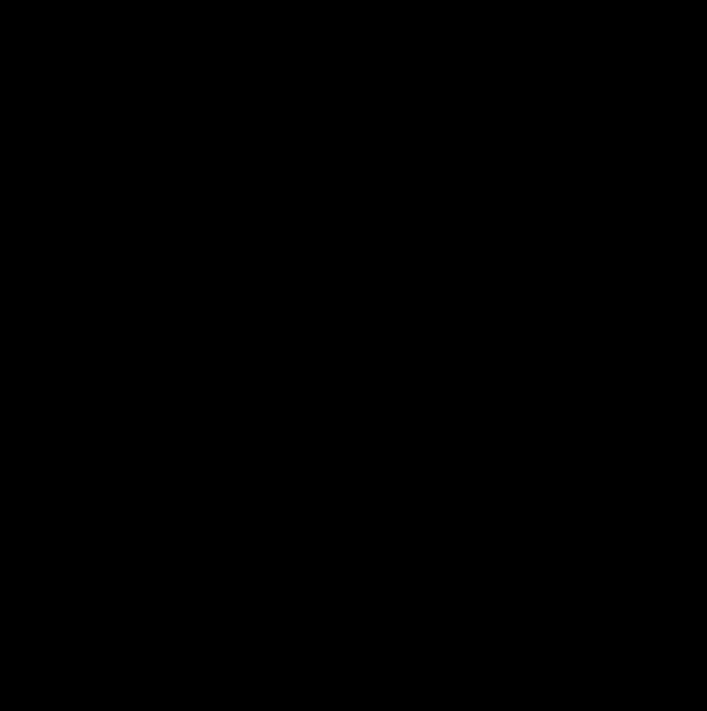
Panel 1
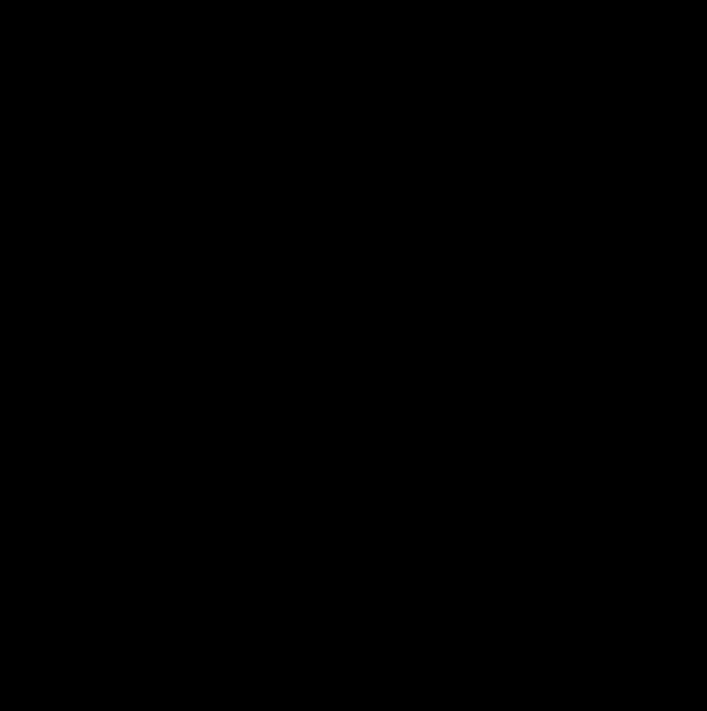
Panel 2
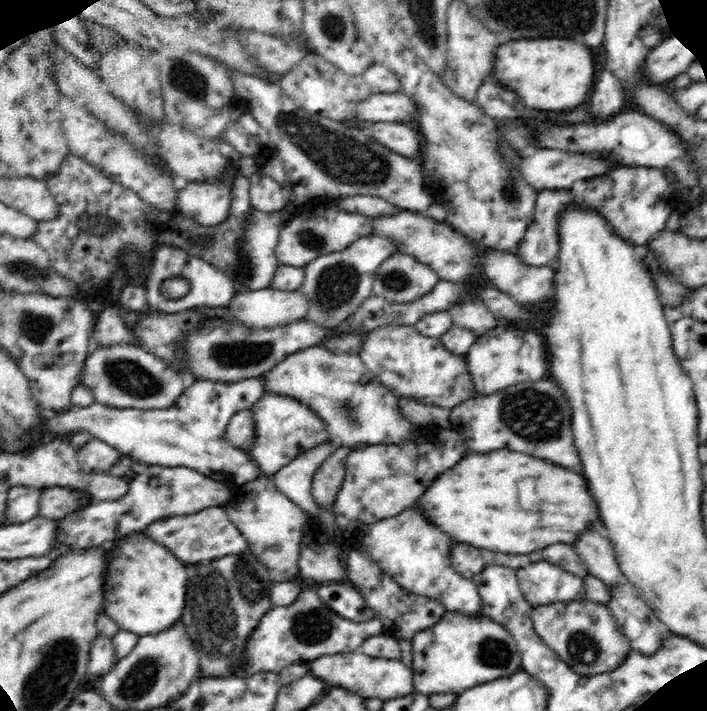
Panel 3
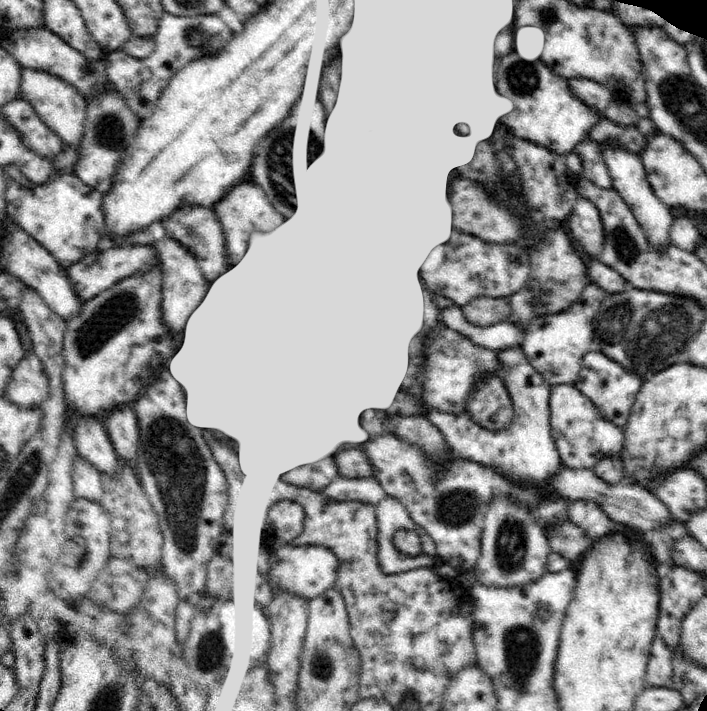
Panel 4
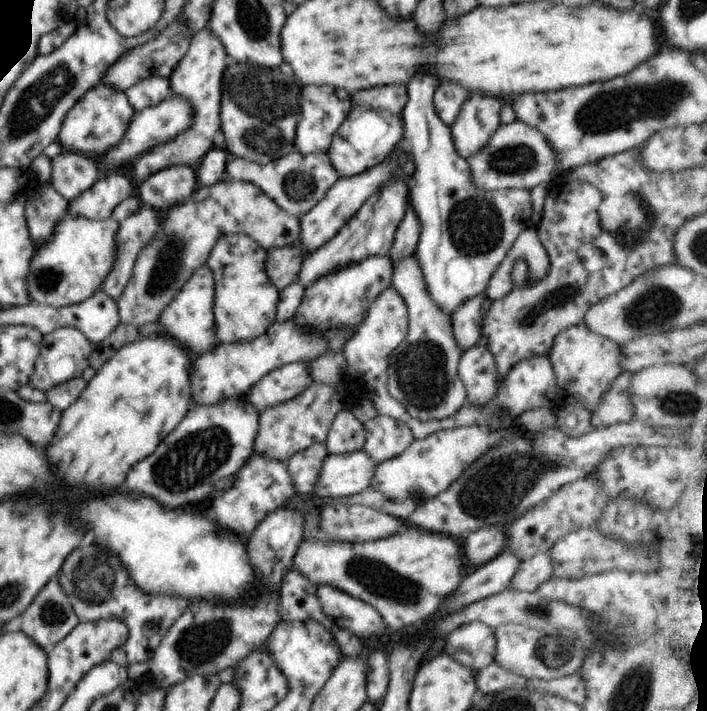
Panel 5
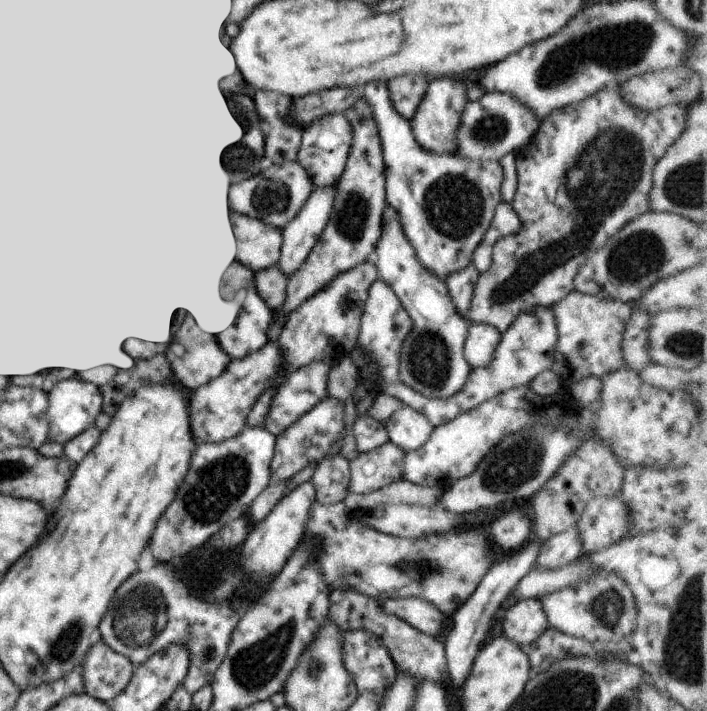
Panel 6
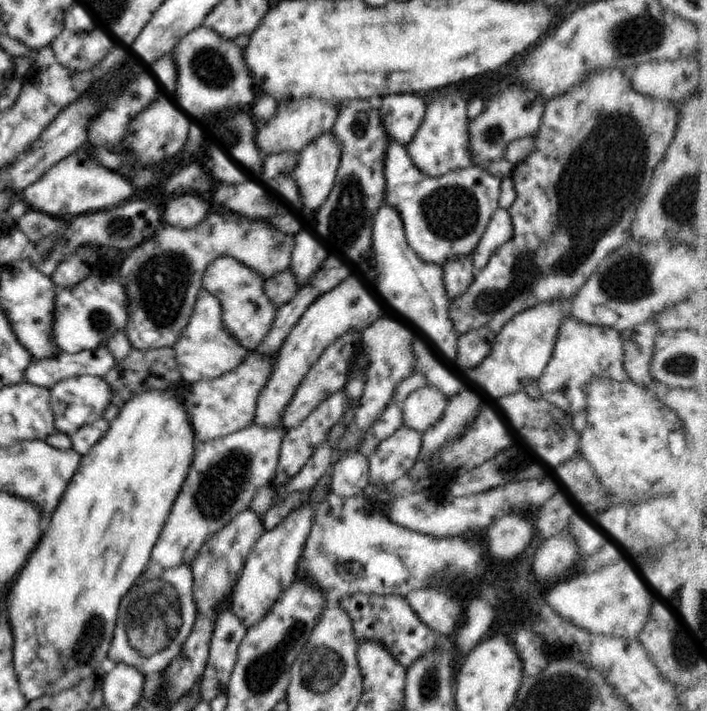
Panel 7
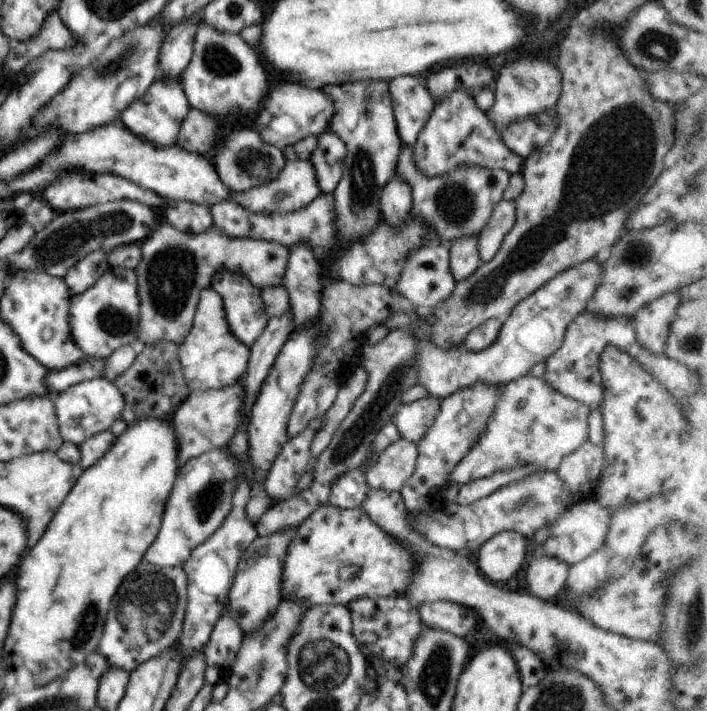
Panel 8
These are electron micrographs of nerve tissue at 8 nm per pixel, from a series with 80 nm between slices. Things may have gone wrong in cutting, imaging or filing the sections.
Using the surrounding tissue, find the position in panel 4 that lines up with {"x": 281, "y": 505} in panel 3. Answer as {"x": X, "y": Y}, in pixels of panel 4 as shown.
{"x": 539, "y": 333}

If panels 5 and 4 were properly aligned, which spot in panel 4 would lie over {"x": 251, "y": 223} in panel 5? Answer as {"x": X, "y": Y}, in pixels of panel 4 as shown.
{"x": 532, "y": 296}

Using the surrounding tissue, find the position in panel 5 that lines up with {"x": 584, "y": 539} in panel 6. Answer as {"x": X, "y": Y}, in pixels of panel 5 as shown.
{"x": 548, "y": 577}

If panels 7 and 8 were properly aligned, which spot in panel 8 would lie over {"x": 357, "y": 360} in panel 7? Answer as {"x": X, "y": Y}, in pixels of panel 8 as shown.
{"x": 344, "y": 376}

